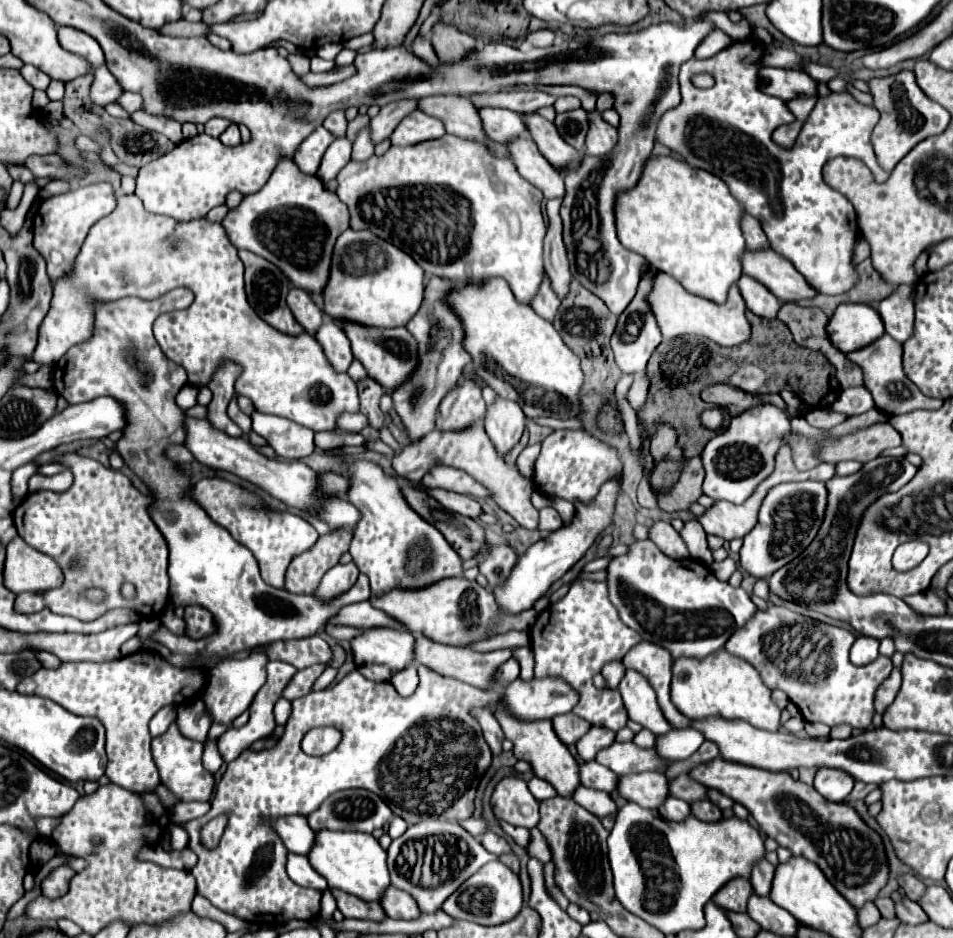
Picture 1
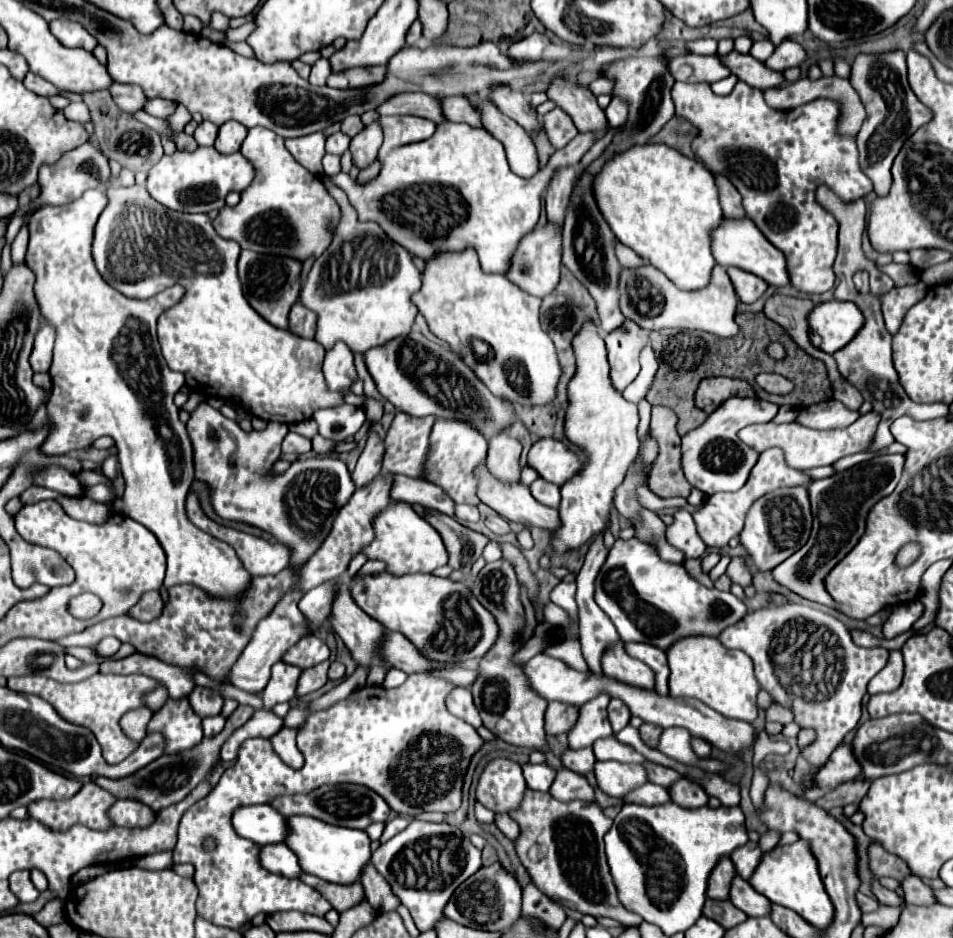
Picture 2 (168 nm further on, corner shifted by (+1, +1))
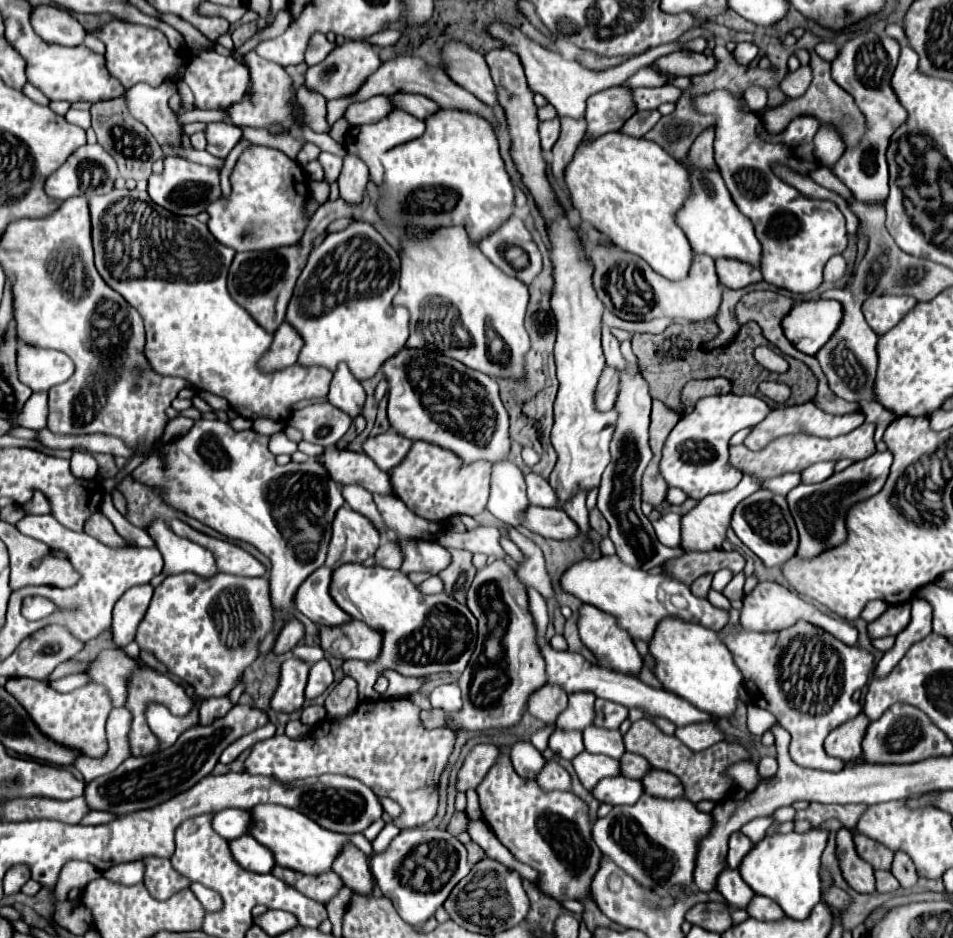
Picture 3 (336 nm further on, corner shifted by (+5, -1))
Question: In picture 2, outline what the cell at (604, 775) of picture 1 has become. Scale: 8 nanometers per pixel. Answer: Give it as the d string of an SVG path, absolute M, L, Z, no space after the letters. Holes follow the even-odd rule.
M586 747L586 749L580 749L580 751L568 749L568 751L562 755L562 763L564 763L564 767L570 769L570 771L580 773L580 775L586 775L586 773L592 773L592 771L594 771L596 757L594 757L594 753L592 753L592 747Z

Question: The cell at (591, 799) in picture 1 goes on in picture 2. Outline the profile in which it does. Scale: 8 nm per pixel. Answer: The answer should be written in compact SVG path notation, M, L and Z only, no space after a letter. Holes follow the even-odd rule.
M568 769L556 773L556 779L550 787L550 795L556 797L558 801L574 801L574 799L588 801L588 803L596 801L594 789L590 787L588 779Z

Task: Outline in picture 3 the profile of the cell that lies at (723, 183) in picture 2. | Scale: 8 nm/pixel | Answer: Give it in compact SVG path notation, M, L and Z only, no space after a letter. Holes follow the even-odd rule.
M710 127L710 129L704 129L698 137L696 137L696 141L694 141L694 145L690 147L690 163L694 165L694 167L698 167L698 169L714 169L716 167L716 163L714 163L714 157L712 157L712 141L714 141L714 127Z

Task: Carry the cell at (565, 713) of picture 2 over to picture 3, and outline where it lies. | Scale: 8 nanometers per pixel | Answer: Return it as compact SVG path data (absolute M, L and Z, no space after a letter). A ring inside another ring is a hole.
M544 685L544 689L538 689L538 693L530 697L528 711L542 723L550 723L558 719L558 715L566 709L566 705L568 695L564 689L558 689L558 685Z

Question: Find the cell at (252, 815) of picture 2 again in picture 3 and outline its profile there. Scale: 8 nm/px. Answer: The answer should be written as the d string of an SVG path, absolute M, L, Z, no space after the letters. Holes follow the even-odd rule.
M222 809L214 813L214 831L224 839L236 839L248 833L250 813L244 809Z

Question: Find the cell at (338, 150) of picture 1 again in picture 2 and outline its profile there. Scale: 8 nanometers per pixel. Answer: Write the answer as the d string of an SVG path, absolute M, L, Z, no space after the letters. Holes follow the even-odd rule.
M326 153L324 155L324 159L322 159L322 165L324 165L324 173L326 175L336 175L336 173L340 173L340 157L338 155L330 155L330 153Z

